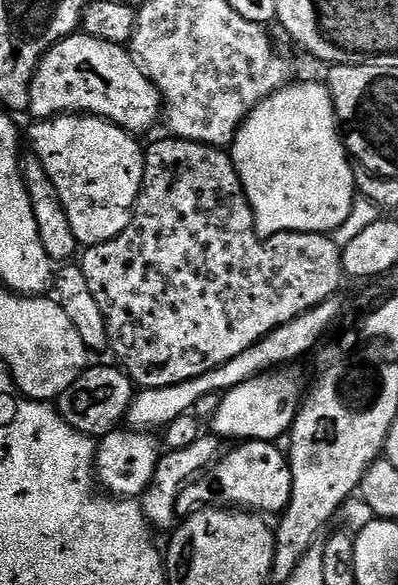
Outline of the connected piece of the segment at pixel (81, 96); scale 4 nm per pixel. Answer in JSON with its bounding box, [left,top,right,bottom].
[28,33,163,133]

